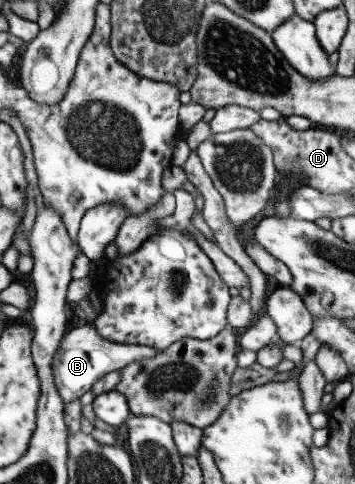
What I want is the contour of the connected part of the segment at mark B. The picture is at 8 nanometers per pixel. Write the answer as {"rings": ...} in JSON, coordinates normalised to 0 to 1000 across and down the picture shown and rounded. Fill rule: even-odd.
{"rings":[[[245,663],[231,676],[197,680],[175,696],[169,719],[152,731],[146,773],[163,816],[177,833],[197,833],[259,802],[259,795],[299,771],[369,756],[406,738],[434,738],[454,729],[411,715],[327,711],[285,700],[268,684],[265,665]]]}

